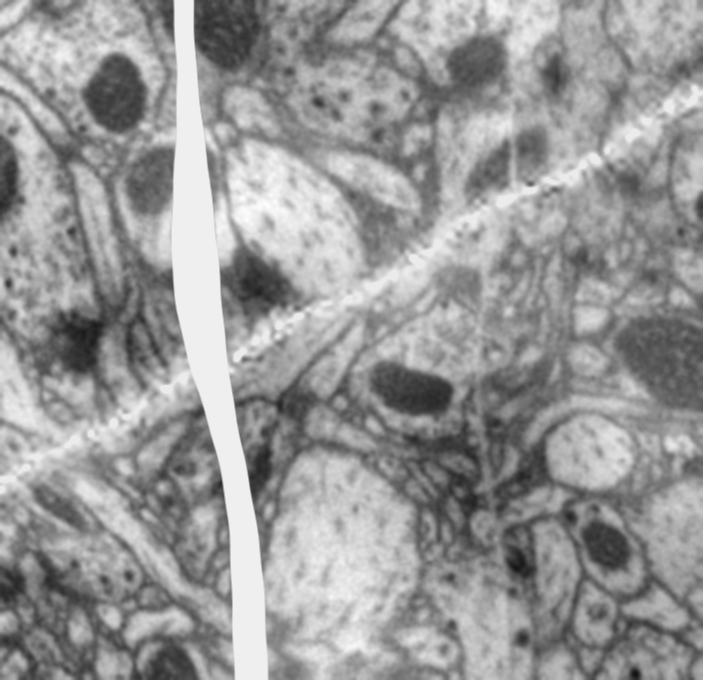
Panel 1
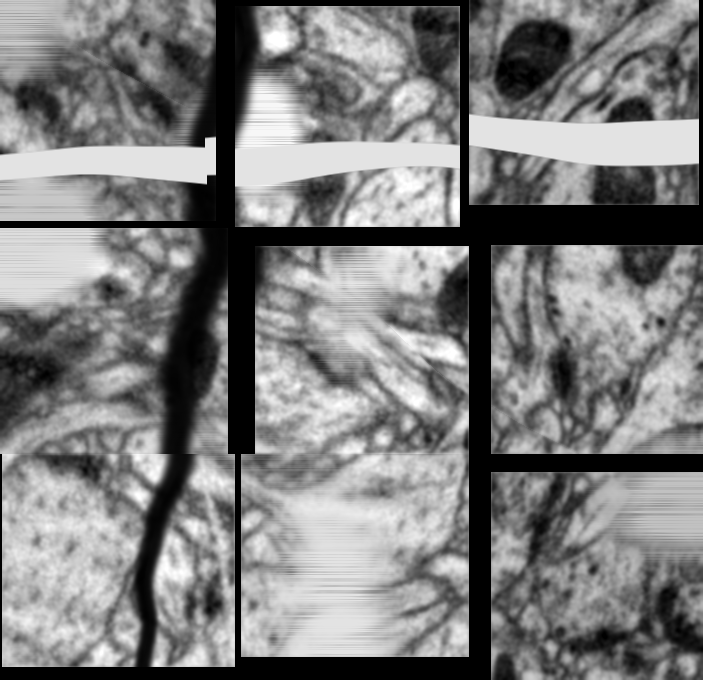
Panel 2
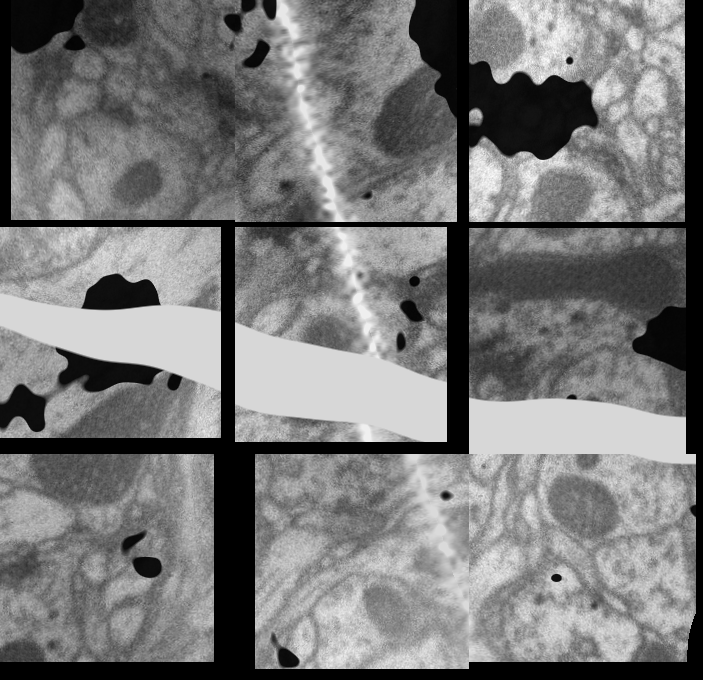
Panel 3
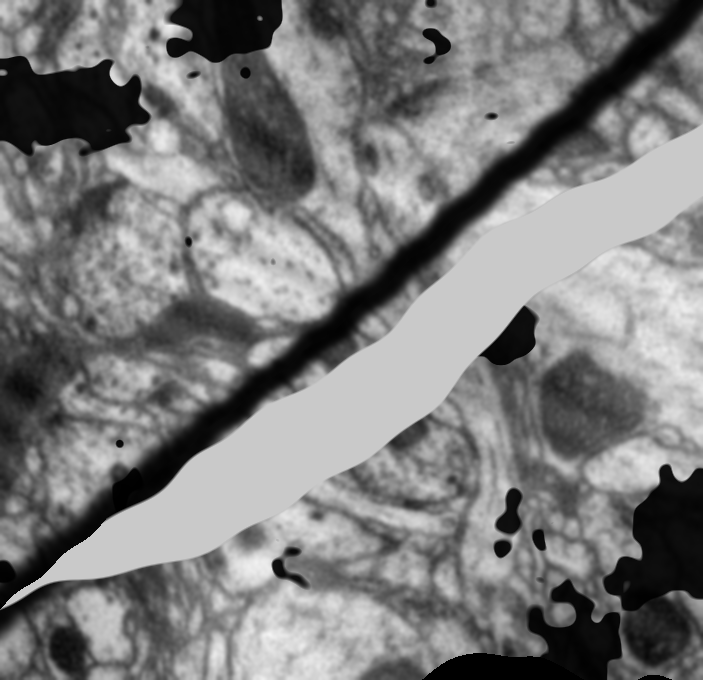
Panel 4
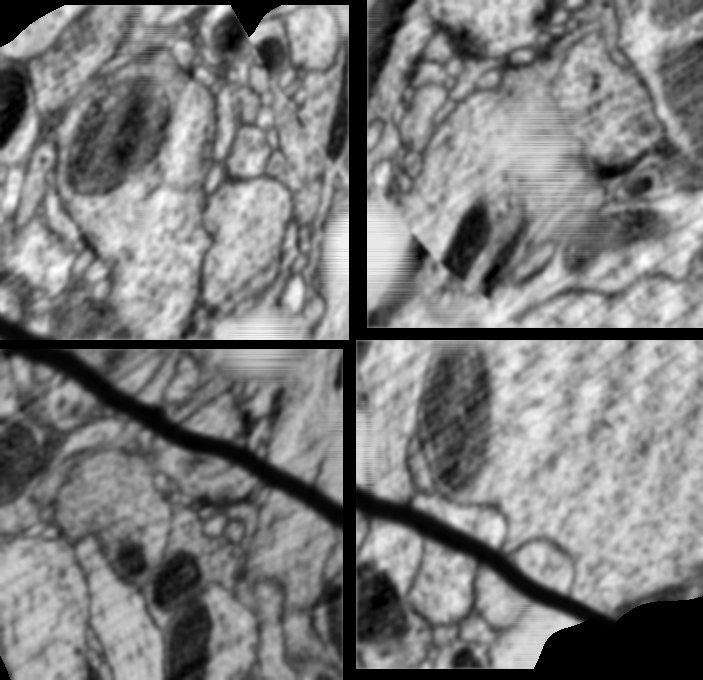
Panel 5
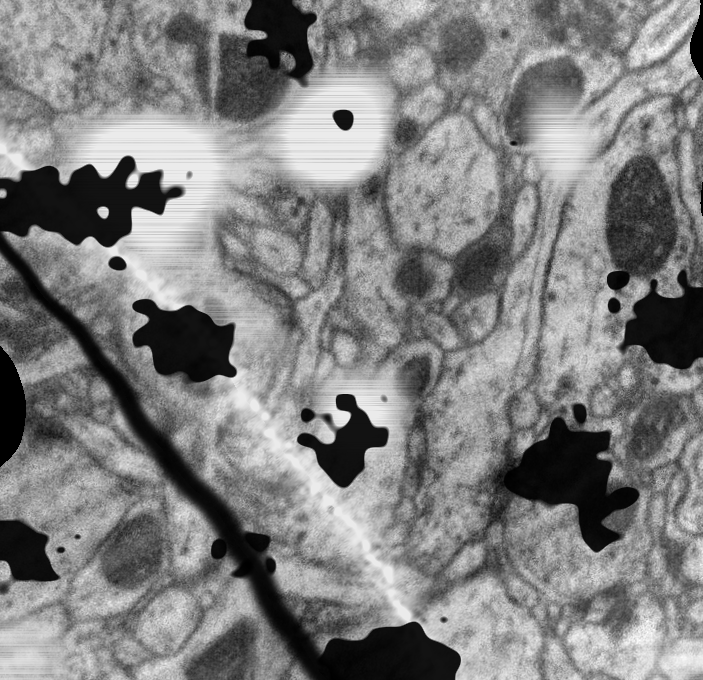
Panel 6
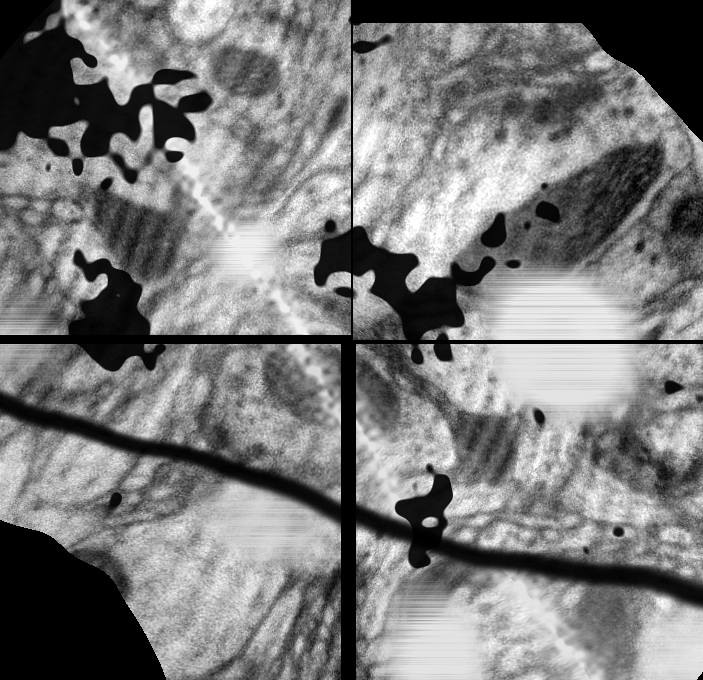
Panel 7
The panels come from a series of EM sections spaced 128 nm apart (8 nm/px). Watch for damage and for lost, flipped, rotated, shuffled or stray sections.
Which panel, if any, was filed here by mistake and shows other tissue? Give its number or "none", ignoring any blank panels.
5

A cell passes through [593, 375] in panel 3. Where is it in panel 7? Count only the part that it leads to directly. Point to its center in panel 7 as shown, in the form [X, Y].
[469, 603]

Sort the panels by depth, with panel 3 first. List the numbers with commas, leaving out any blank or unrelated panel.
3, 4, 7, 1, 2, 6

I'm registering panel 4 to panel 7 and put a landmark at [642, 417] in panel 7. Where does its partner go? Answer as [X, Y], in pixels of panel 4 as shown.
[74, 143]

